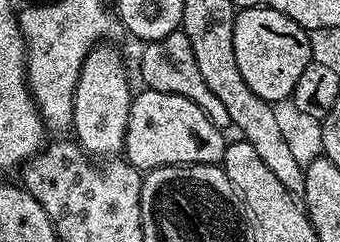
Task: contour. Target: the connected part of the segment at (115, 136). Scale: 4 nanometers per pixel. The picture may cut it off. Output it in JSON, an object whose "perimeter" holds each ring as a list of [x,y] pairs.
{"perimeter":[[[96,45],[81,65],[72,107],[71,127],[74,138],[88,156],[115,157],[123,151],[123,138],[127,132],[129,109],[133,98],[131,83],[127,80],[127,67],[111,47]]]}

